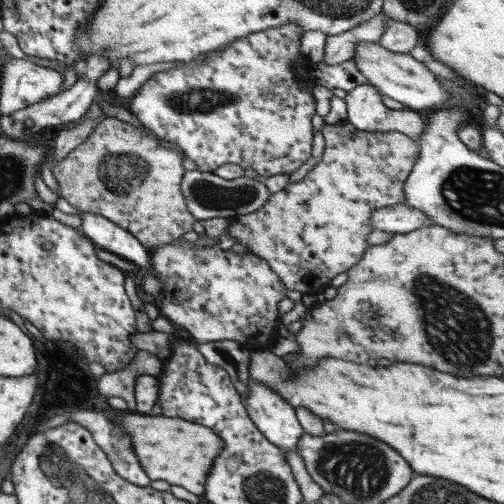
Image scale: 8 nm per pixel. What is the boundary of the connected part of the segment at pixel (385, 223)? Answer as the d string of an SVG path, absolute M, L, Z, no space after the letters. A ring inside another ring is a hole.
M404 203L375 210L371 214L370 222L373 231L394 234L407 234L431 224L431 220L425 215L425 212Z

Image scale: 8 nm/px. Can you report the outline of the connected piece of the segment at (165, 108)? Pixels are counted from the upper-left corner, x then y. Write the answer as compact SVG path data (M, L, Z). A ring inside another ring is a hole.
M288 20L286 24L280 24L276 28L270 28L260 33L252 33L248 36L243 36L241 39L236 39L234 42L227 44L226 47L219 48L213 52L208 52L205 63L198 67L176 67L170 71L154 73L150 79L134 92L134 97L127 102L129 104L130 113L142 123L142 125L151 133L156 135L158 139L176 144L182 148L184 154L196 163L198 170L204 173L214 173L220 166L226 164L236 164L245 170L246 168L254 168L258 175L268 179L270 176L278 174L289 174L302 167L309 159L312 152L312 144L314 134L312 126L312 118L316 114L315 101L311 93L306 93L298 89L298 85L312 82L312 72L310 72L312 62L309 58L304 58L299 51L299 42L303 28Z

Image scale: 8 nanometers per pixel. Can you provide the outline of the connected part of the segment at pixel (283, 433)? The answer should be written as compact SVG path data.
M249 380L247 395L243 400L249 417L258 430L283 452L298 451L297 442L303 428L297 419L295 408L258 380Z

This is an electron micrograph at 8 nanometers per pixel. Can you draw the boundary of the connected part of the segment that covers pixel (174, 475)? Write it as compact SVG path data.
M136 411L132 416L124 416L124 418L112 416L112 420L116 424L122 422L122 426L132 434L132 442L134 442L132 452L138 457L142 468L146 471L150 480L166 480L171 485L182 486L188 492L192 492L192 494L196 494L203 499L207 476L210 474L210 469L214 466L215 458L223 449L223 440L211 428L191 423L180 417L172 418L150 414L148 416L140 416L140 412Z

